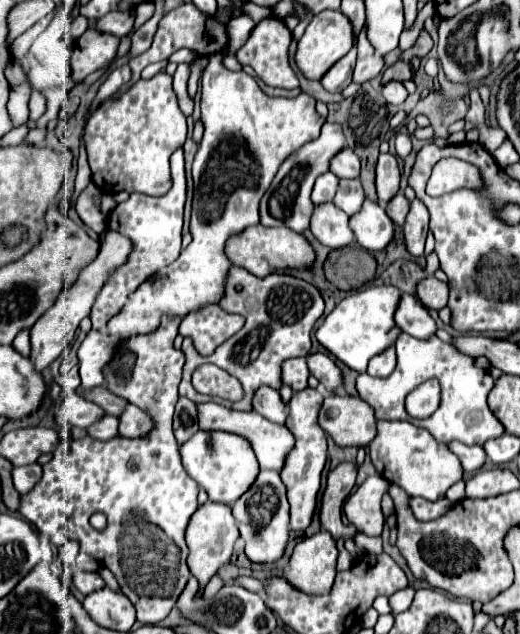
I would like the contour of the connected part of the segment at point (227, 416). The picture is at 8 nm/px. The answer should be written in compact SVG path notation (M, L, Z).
M199 403L197 411L199 411L199 425L203 431L229 431L229 433L247 437L253 445L253 451L259 459L261 469L281 471L281 465L285 465L285 457L287 457L289 449L293 449L293 433L289 433L289 429L285 425L275 425L255 411L249 411L249 413L233 411L223 405L217 405L217 403Z

